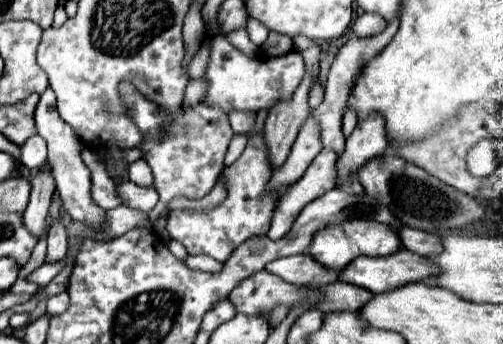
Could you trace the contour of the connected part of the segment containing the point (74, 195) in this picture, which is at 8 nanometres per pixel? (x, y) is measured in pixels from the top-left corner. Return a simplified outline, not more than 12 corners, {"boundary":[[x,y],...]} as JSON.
{"boundary":[[48,87],[36,129],[48,141],[48,163],[64,209],[100,231],[106,211],[90,195],[80,143],[56,111]]}

